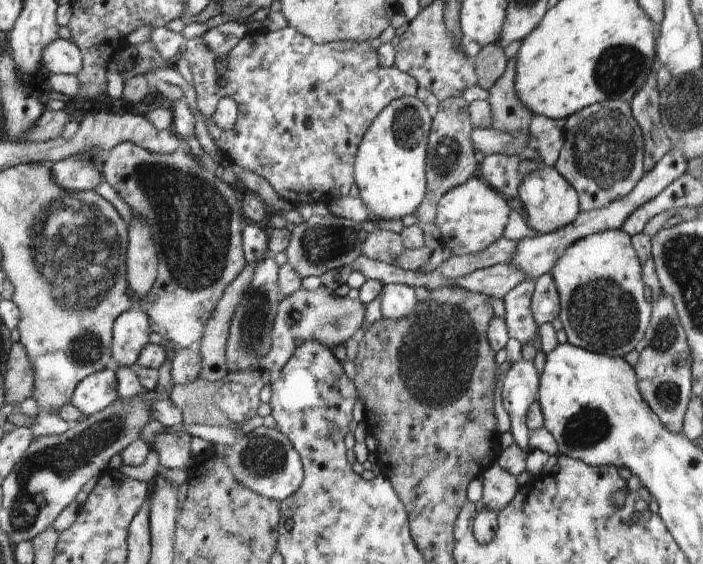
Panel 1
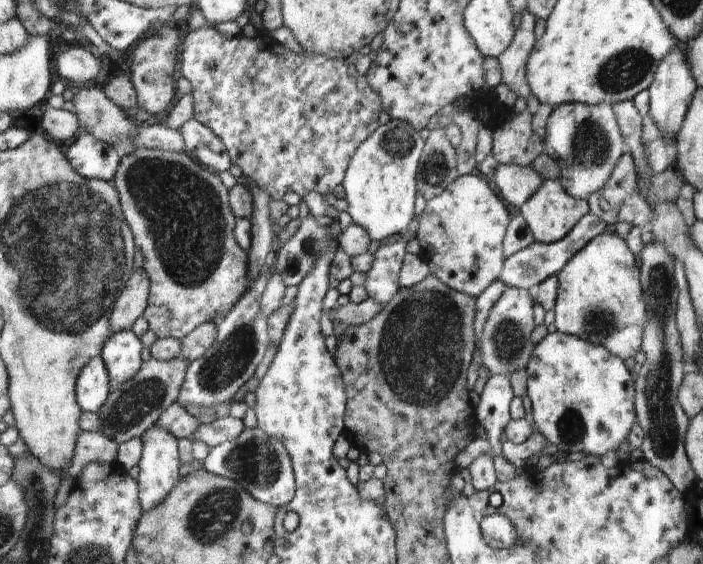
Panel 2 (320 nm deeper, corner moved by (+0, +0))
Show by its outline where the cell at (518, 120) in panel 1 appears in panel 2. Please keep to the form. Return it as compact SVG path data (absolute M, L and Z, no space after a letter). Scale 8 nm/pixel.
M524 11L512 42L497 58L501 66L502 83L507 84L518 97L522 96L522 98L528 98L531 94L526 71L528 55L536 44L534 37L536 19L530 11Z

